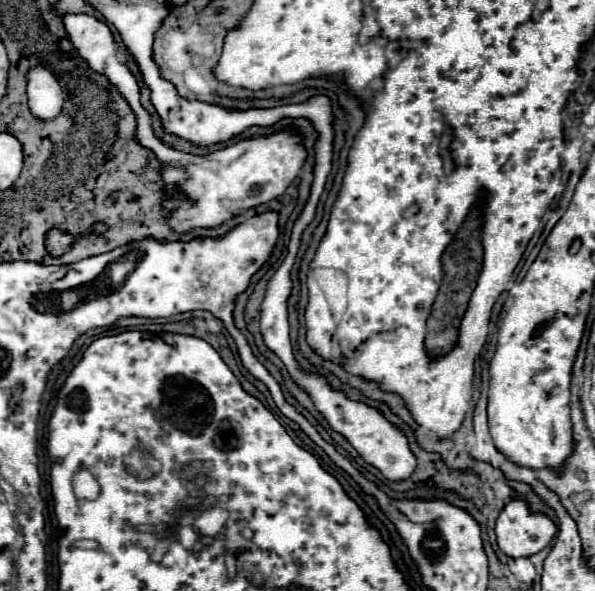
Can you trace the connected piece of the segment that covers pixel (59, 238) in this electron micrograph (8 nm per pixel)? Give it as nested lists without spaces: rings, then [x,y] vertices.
[[[50,231],[46,235],[46,247],[52,255],[62,255],[64,251],[68,251],[72,241],[74,241],[72,235],[64,235],[64,233],[58,233],[58,231]]]

